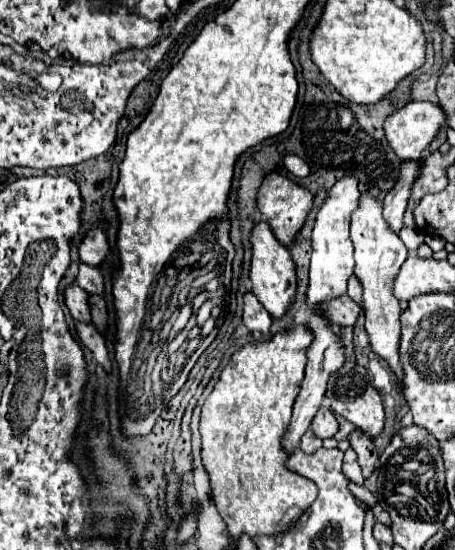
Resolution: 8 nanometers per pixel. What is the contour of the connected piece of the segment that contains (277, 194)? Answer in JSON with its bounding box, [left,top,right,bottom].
[257,173,313,247]

